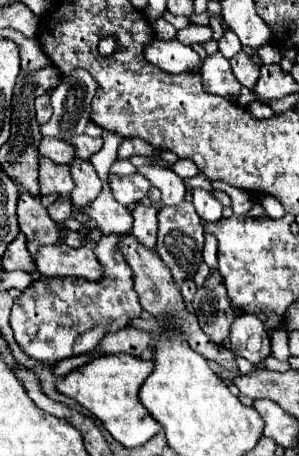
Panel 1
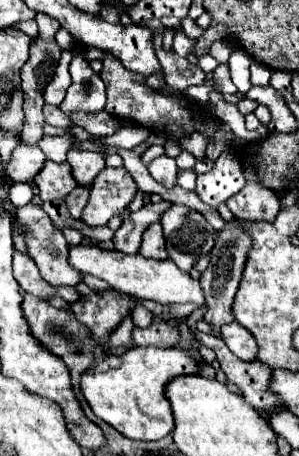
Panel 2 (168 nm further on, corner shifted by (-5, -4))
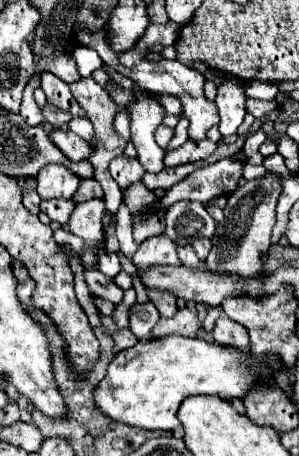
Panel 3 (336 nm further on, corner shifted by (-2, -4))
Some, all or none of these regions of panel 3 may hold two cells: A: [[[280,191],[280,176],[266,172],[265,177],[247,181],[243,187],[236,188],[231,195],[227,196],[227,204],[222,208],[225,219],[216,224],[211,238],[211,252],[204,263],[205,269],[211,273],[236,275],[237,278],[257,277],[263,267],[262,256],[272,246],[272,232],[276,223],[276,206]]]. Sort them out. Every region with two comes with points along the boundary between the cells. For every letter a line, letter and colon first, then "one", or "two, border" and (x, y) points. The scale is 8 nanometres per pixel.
A: one

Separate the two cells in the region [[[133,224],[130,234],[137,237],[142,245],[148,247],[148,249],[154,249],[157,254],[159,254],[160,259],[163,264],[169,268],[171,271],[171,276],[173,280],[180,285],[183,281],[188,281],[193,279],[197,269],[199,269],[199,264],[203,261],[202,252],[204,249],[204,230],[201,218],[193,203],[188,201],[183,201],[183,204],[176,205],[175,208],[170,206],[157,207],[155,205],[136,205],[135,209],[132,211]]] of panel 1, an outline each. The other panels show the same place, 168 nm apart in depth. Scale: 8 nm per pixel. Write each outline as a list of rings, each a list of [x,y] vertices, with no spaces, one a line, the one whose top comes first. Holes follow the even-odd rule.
[[[183,201],[183,204],[176,205],[175,208],[170,206],[161,206],[158,213],[158,232],[157,240],[154,250],[159,254],[160,259],[163,264],[169,268],[171,271],[171,276],[173,280],[180,285],[183,281],[188,281],[193,279],[197,269],[199,269],[199,264],[203,261],[202,252],[204,249],[204,230],[201,218],[193,203],[188,201]]]
[[[136,205],[132,211],[133,224],[130,234],[137,237],[142,245],[154,249],[158,232],[158,213],[160,207],[155,205]]]

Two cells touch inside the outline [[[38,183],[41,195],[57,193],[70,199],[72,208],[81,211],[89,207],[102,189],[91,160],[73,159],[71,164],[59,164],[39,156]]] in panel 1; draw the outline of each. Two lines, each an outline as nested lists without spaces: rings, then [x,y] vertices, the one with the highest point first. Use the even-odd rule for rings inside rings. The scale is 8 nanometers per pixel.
[[[39,156],[38,183],[41,195],[57,193],[61,197],[69,198],[75,187],[71,174],[71,164],[59,164],[44,156]]]
[[[73,159],[71,174],[74,178],[75,187],[68,199],[72,203],[72,208],[80,212],[81,209],[89,207],[99,195],[102,189],[102,180],[97,176],[97,171],[95,171],[91,160]]]

